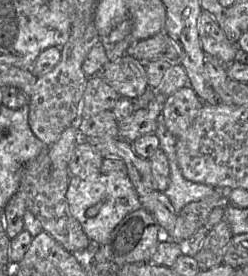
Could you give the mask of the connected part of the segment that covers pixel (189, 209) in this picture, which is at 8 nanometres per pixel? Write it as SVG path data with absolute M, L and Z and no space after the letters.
M215 188L211 195L185 205L178 214L171 239L166 231L160 227L158 231L158 242L172 240L184 245L187 239L202 226L205 226L211 211L216 206L226 206L229 204L226 198L226 191Z

